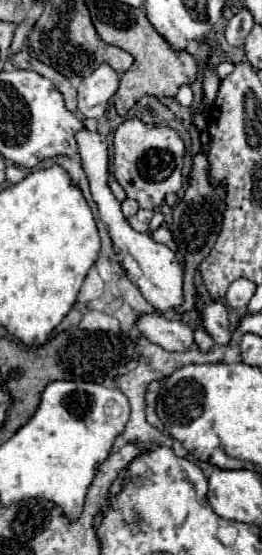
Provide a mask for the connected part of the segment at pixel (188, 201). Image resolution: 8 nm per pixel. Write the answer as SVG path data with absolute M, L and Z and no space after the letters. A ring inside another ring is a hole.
M198 154L194 158L192 164L192 174L190 174L190 186L184 192L184 198L174 206L172 212L172 234L178 246L178 252L184 256L186 266L184 266L184 304L176 310L176 312L188 312L194 308L194 272L198 268L198 264L202 262L202 258L206 258L206 254L210 254L216 238L218 238L218 230L220 230L220 220L222 220L222 198L224 198L224 190L214 188L208 182L208 160L204 154Z

